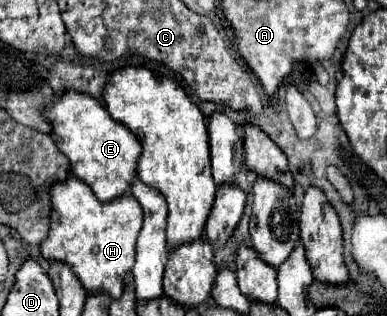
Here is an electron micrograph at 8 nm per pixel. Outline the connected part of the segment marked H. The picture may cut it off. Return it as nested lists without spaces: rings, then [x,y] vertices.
[[[76,176],[50,188],[52,214],[50,234],[42,242],[42,258],[72,266],[88,294],[104,292],[118,300],[124,290],[124,276],[136,262],[136,236],[142,228],[142,208],[132,194],[102,204],[94,192]]]

